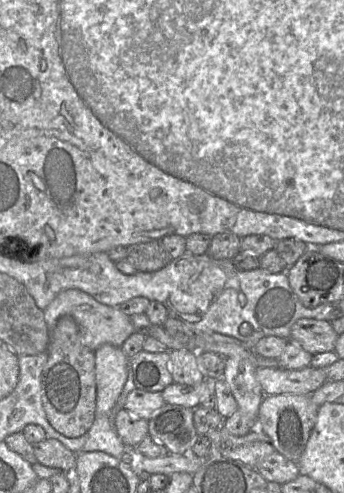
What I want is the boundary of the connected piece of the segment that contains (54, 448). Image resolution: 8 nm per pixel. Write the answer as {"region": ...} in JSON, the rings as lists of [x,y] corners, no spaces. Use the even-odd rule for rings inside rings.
{"region":[[[46,438],[32,445],[35,457],[40,464],[65,473],[76,467],[77,454],[66,448],[57,439]]]}

